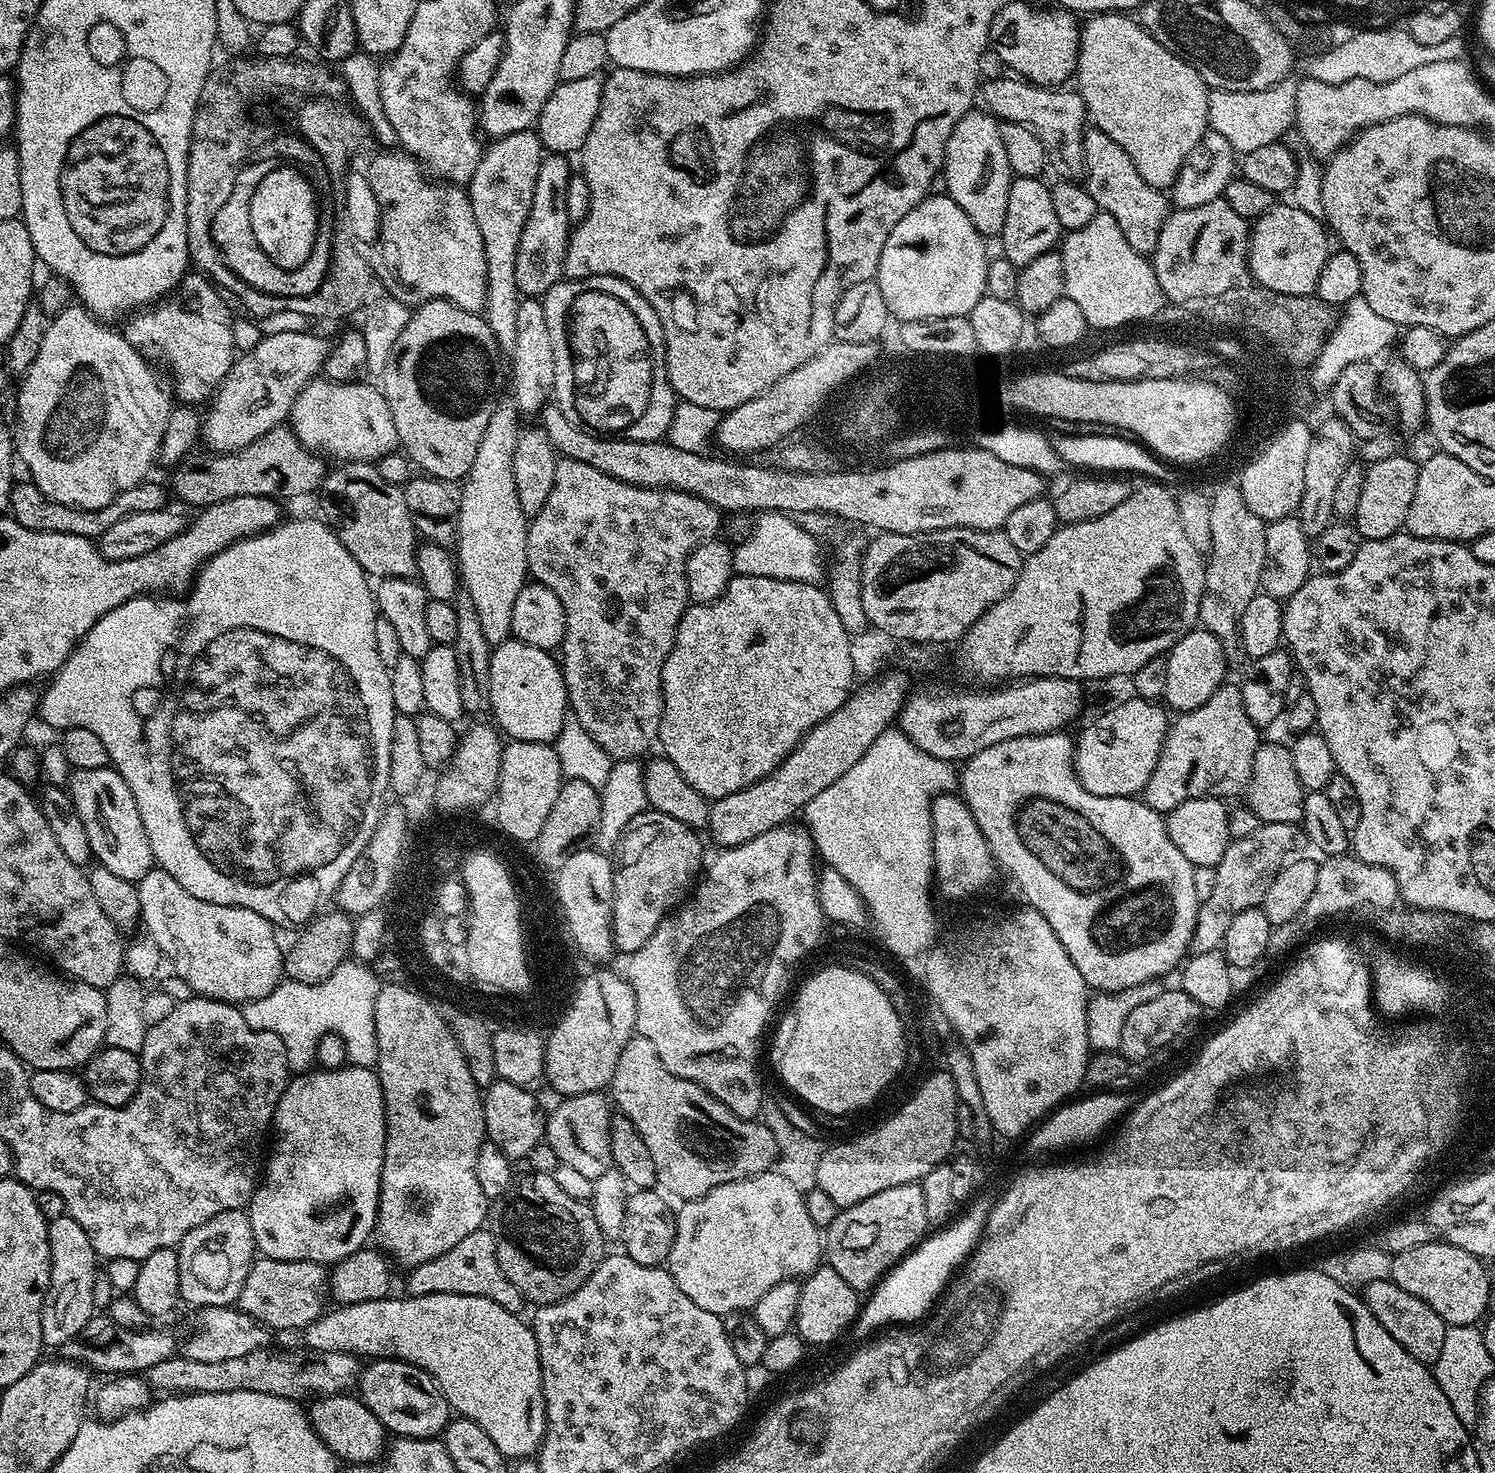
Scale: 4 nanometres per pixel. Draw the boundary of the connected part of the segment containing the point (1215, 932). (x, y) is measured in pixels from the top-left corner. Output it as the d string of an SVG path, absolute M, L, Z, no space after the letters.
M1270 822L1258 826L1254 834L1247 838L1238 838L1228 845L1226 854L1222 854L1222 862L1215 866L1214 891L1210 898L1200 901L1200 909L1196 915L1196 925L1192 935L1191 951L1214 952L1223 945L1226 929L1230 922L1242 910L1259 908L1264 903L1266 886L1278 874L1278 870L1286 870L1290 862L1298 862L1305 855L1306 841L1304 830L1300 824L1286 822Z

